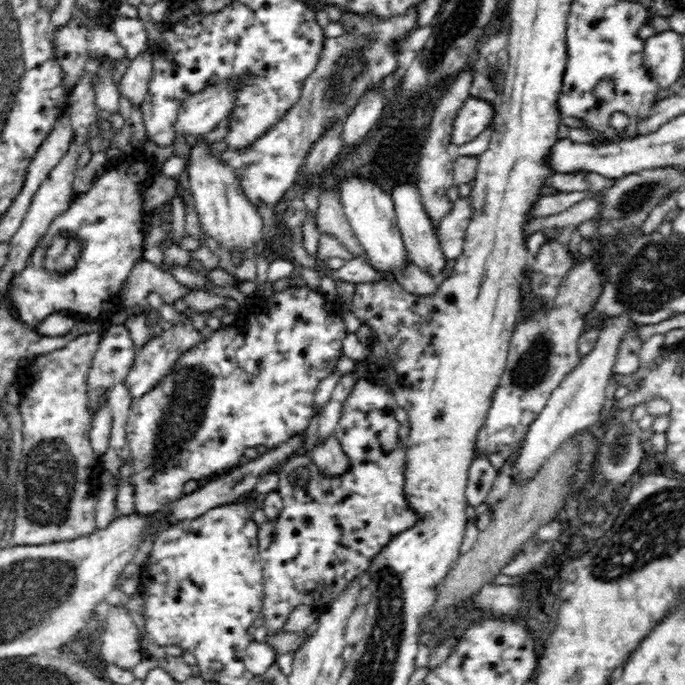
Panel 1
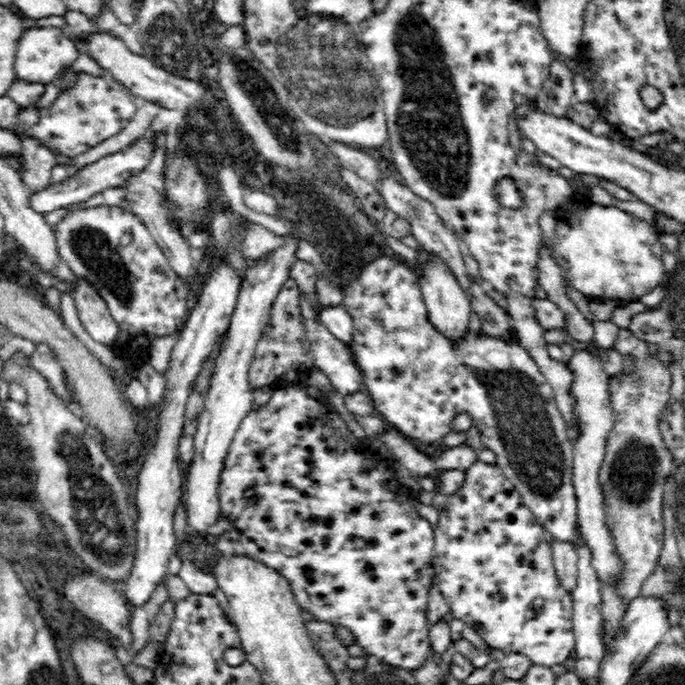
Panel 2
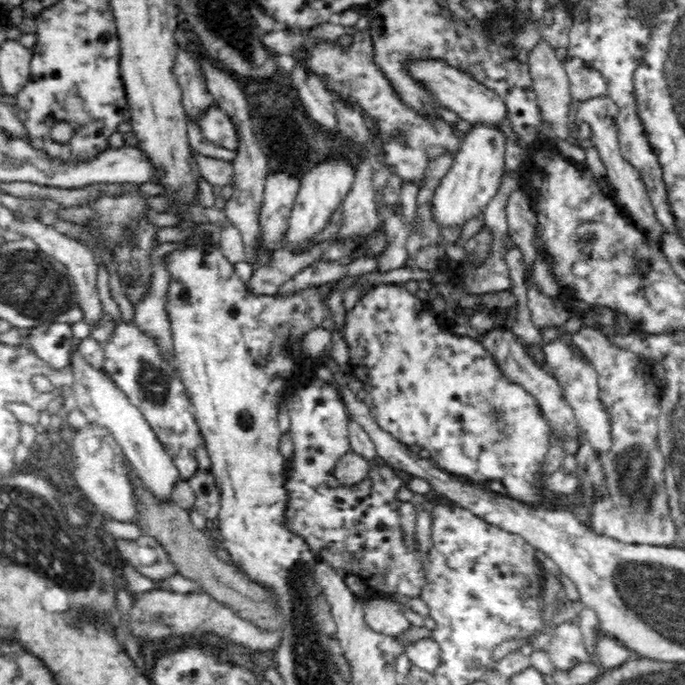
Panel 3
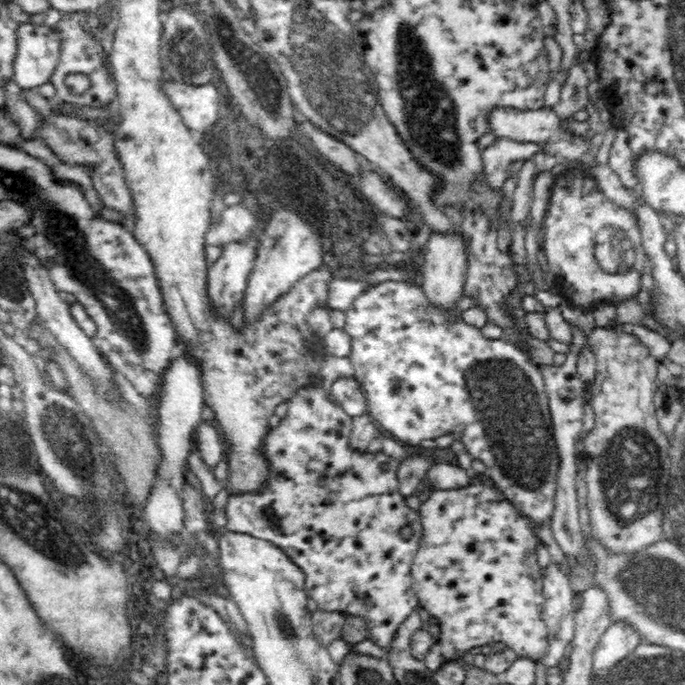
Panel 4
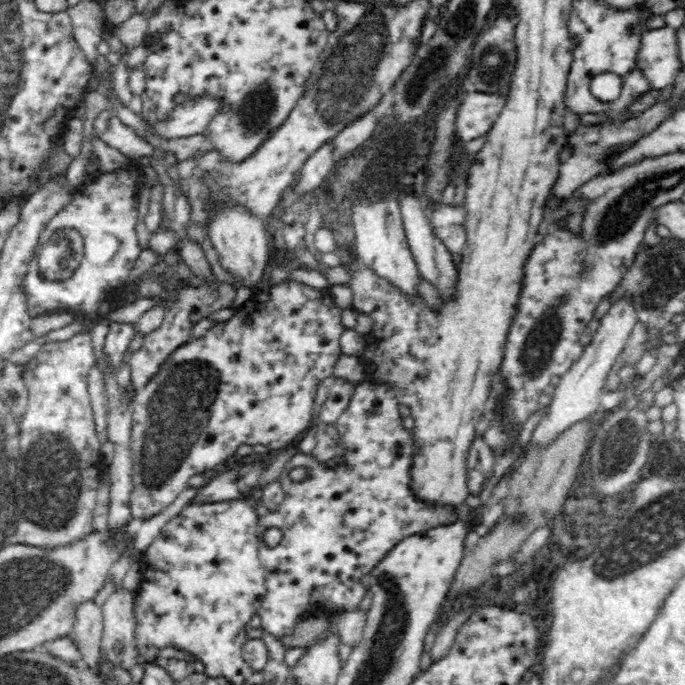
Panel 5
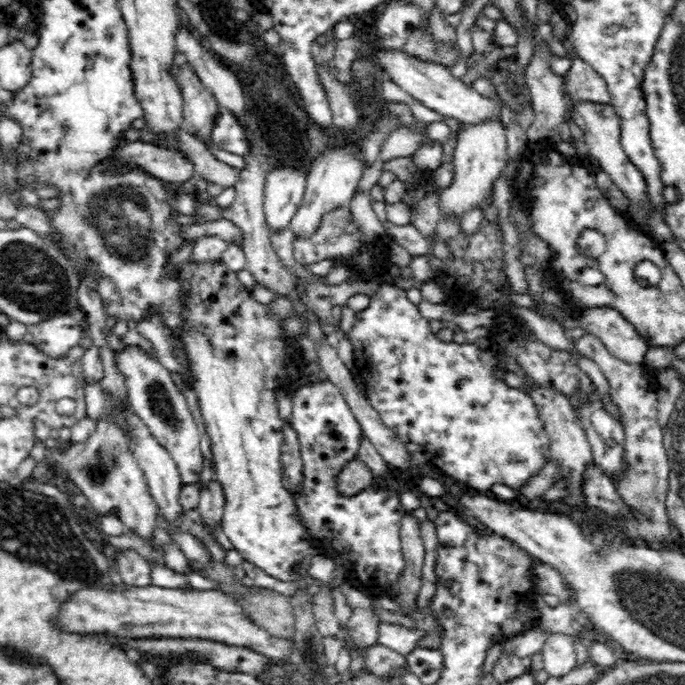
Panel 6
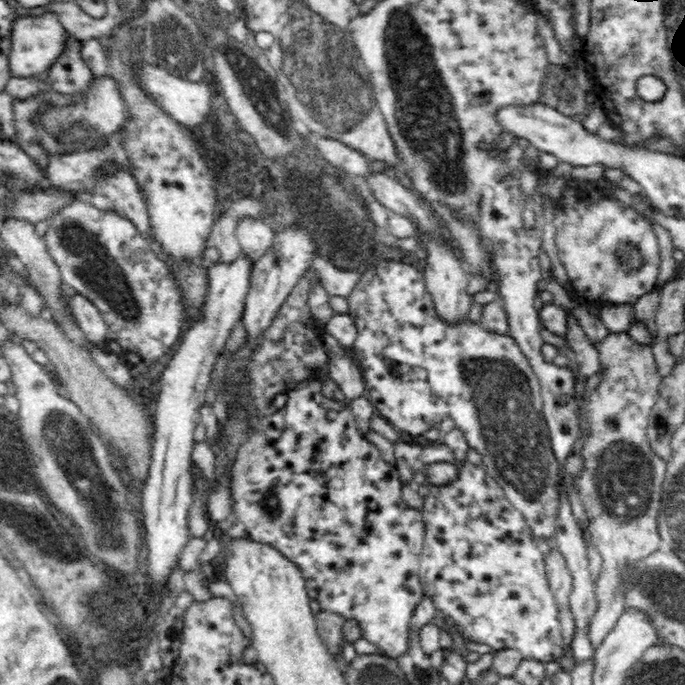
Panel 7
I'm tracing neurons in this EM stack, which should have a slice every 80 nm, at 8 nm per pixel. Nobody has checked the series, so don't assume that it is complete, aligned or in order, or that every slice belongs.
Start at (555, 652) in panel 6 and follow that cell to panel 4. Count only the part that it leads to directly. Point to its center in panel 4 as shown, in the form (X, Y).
(560, 618)

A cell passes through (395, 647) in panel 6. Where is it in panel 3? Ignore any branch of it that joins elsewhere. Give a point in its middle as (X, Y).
(384, 617)

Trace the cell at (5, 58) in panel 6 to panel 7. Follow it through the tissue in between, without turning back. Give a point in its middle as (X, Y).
(36, 42)

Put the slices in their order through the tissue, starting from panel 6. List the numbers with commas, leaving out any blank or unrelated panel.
6, 3, 1, 5, 4, 7, 2

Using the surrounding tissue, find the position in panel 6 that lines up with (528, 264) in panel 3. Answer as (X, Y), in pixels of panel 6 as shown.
(529, 270)

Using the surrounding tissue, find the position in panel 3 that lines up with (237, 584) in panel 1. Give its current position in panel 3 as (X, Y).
(447, 578)

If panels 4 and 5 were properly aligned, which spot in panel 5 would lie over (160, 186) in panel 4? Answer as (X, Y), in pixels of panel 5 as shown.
(515, 186)

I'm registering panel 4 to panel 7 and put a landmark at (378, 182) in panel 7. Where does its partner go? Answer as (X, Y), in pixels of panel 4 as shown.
(381, 191)

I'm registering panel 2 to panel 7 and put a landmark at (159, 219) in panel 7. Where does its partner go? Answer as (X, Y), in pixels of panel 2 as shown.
(164, 214)

